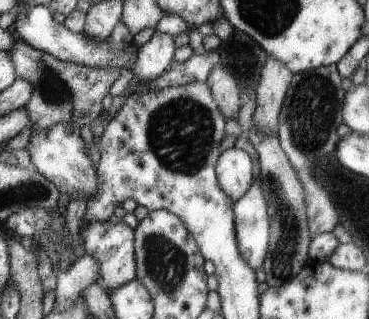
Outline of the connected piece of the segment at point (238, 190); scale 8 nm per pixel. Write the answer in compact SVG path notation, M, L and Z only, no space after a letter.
M235 147L225 150L218 163L218 182L222 190L235 202L246 194L253 181L251 156Z

